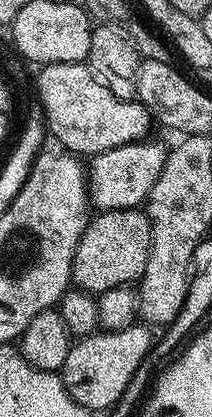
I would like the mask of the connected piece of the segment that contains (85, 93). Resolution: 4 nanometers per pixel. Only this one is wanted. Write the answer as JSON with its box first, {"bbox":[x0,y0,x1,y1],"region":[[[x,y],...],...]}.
{"bbox":[38,61,153,155],"region":[[[74,61],[44,65],[38,72],[38,104],[43,107],[43,119],[50,136],[52,133],[64,150],[75,155],[94,155],[144,140],[150,134],[147,132],[153,126],[151,112],[137,99],[113,95],[86,64]]]}

